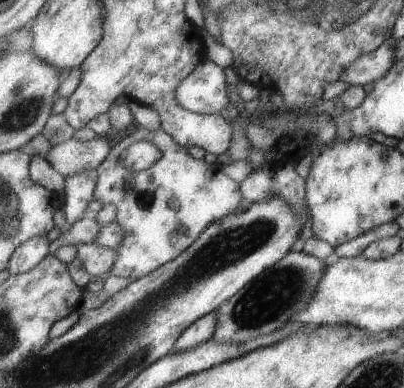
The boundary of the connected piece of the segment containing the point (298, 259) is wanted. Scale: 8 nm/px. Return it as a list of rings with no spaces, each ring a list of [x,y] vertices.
[[[290,251],[287,255],[259,273],[255,280],[239,289],[233,297],[224,301],[217,308],[217,327],[212,339],[227,341],[227,343],[243,343],[259,336],[279,330],[295,313],[307,309],[323,273],[325,273],[324,260],[307,255],[302,251]]]

